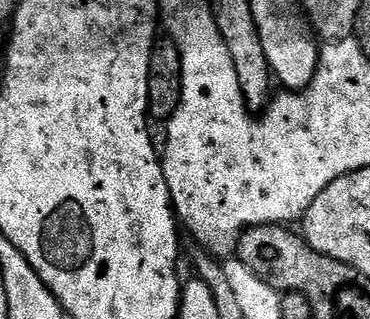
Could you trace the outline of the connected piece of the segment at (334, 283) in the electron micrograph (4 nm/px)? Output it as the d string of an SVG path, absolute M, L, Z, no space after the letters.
M283 224L257 225L239 238L240 253L245 265L260 277L267 279L277 290L295 291L312 295L316 285L329 285L334 291L347 286L354 270L341 261L335 261L311 248L299 232L291 233Z

